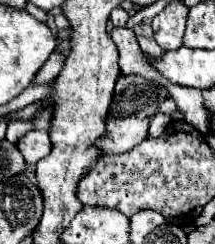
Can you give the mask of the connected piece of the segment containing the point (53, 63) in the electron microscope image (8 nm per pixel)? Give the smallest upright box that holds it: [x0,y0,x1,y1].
[33,52,65,84]

